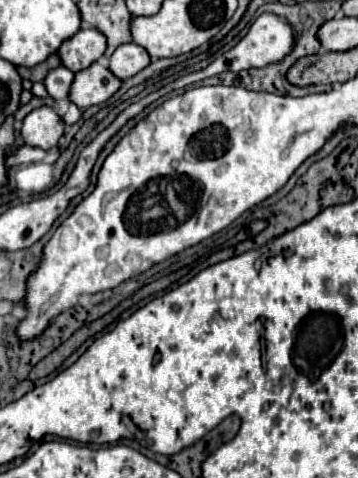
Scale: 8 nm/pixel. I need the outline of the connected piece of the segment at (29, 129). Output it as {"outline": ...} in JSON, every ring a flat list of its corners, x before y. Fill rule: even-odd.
{"outline":[[40,106,24,118,20,134,28,146,50,150,58,146,58,140,64,134,64,122,54,108]]}

